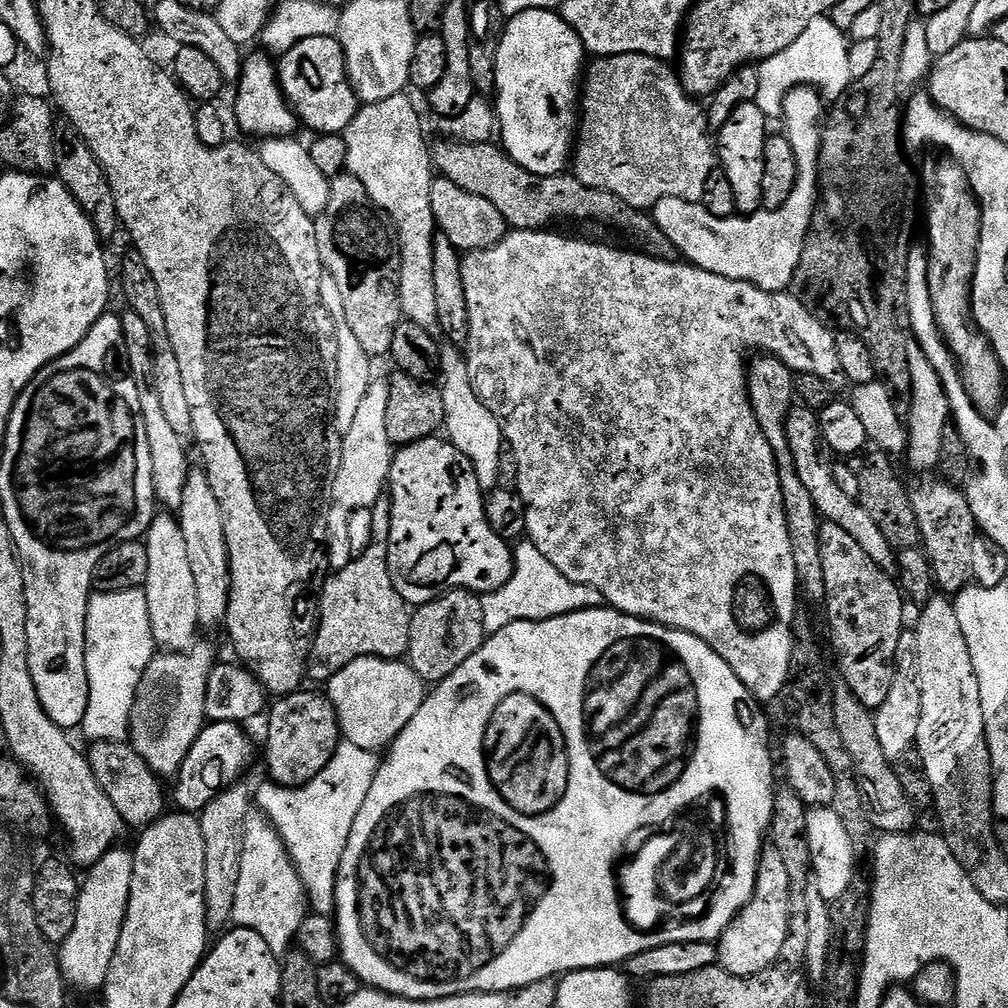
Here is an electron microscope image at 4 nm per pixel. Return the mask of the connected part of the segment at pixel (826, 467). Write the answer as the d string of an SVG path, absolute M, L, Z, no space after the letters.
M793 407L788 413L786 438L790 442L790 454L794 454L794 466L798 470L798 478L802 478L810 499L814 501L816 511L827 523L842 526L842 530L846 530L846 534L850 534L850 538L854 538L854 542L862 546L862 551L883 572L895 573L897 549L893 548L890 542L886 542L886 534L882 534L874 518L870 518L870 513L864 509L863 503L859 499L845 495L845 492L838 486L837 479L834 478L837 461L834 459L830 446L826 446L826 438L822 438L819 415L810 408Z

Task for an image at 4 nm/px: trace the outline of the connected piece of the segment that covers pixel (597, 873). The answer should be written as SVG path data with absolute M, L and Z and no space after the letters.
M605 606L605 607L602 607L602 608L587 608L587 609L586 609L586 610L582 610L582 611L581 611L581 612L571 612L571 613L570 613L570 614L566 614L566 615L565 615L565 616L555 616L555 617L554 617L554 618L550 618L550 619L549 619L549 620L519 620L519 621L518 621L518 622L514 622L514 623L513 623L513 624L511 624L511 625L510 625L510 626L506 626L506 627L505 627L505 628L503 628L503 629L502 629L502 630L498 630L498 634L494 634L494 635L493 635L493 636L488 636L488 637L487 637L487 639L485 639L485 642L484 642L484 645L482 645L482 646L481 646L481 648L479 648L479 650L478 650L478 651L477 651L477 652L475 652L475 654L474 654L474 655L473 655L473 656L471 656L471 657L470 657L470 658L466 658L466 662L462 662L462 666L458 666L458 670L454 670L454 674L450 674L450 675L449 675L449 676L448 676L448 677L447 677L447 678L445 678L445 680L441 680L441 681L440 681L440 683L439 683L439 684L437 684L437 685L435 685L435 687L433 687L433 688L432 688L432 689L431 689L431 691L429 691L429 692L428 692L428 693L427 693L427 695L425 695L425 697L424 697L424 701L423 701L423 702L422 702L422 706L418 706L418 714L414 714L414 718L410 718L410 722L409 722L409 723L408 723L408 725L406 725L406 727L405 727L405 728L404 728L404 729L403 729L403 730L402 730L402 734L398 734L398 738L397 738L397 739L396 739L396 740L393 740L393 741L392 741L392 743L391 743L391 745L390 745L390 747L389 747L389 748L388 748L388 749L387 749L387 752L386 752L386 755L388 755L388 757L387 757L387 756L386 756L386 755L385 755L385 756L384 756L384 757L383 757L383 759L381 759L381 761L380 761L380 769L378 769L378 770L377 770L377 772L376 772L376 777L375 777L375 778L374 778L374 782L373 782L373 786L372 786L372 787L370 787L370 794L366 794L366 802L362 802L362 810L358 810L358 818L354 818L354 830L350 830L350 842L346 842L346 850L345 850L345 851L344 851L344 853L343 853L343 854L342 854L342 862L341 862L341 863L340 863L340 865L339 865L339 866L338 866L338 874L337 874L337 875L336 875L336 911L335 911L335 913L334 913L334 921L335 921L335 928L336 928L336 938L337 938L337 942L338 942L338 944L339 944L339 951L338 951L338 956L339 956L339 959L340 959L340 960L341 960L341 961L342 961L342 963L344 963L344 965L345 965L345 966L347 966L347 967L348 967L348 968L349 968L349 969L350 969L350 970L354 970L354 974L358 974L358 978L359 978L359 979L360 979L360 982L361 982L361 985L364 985L364 986L367 986L367 987L368 987L368 988L369 988L369 989L372 989L372 990L375 990L375 991L377 991L377 992L387 992L387 993L388 993L388 995L389 995L389 996L400 996L400 997L402 997L402 998L403 998L403 999L404 999L404 1000L441 1000L441 999L442 999L442 998L446 998L446 997L447 997L447 996L463 996L463 995L465 995L465 994L467 994L467 993L470 993L470 992L498 992L498 993L501 993L501 994L507 994L507 993L510 993L510 992L514 992L514 991L516 991L516 989L517 989L517 988L521 988L521 987L522 987L522 986L526 986L526 985L527 985L527 984L529 984L529 983L530 983L530 982L538 982L538 981L539 981L539 980L546 980L546 979L549 979L549 978L556 978L556 977L559 977L559 976L560 976L560 975L561 975L561 974L567 974L567 973L569 973L569 972L576 972L576 971L578 971L578 969L579 969L579 968L607 968L607 967L609 967L609 966L620 966L620 965L623 965L623 964L624 964L624 963L625 963L625 962L627 962L627 960L628 960L628 959L630 959L630 958L631 958L631 956L633 956L633 955L634 955L634 954L638 954L638 953L639 953L639 952L641 952L641 951L642 951L642 950L650 950L650 949L651 949L651 948L657 948L657 947L658 947L658 946L660 946L660 936L656 936L656 940L652 940L652 936L632 936L632 932L628 932L628 928L624 928L624 924L620 924L620 916L616 916L616 900L612 900L612 876L608 876L608 868L612 868L612 856L616 856L616 852L620 852L620 844L624 844L624 836L628 836L628 832L632 832L632 828L640 828L640 824L652 824L652 820L664 820L664 816L668 816L668 812L676 812L676 808L680 808L680 804L688 804L688 800L696 800L696 796L700 796L700 792L708 792L708 788L724 788L724 796L730 796L730 802L731 802L731 803L732 803L732 809L730 809L730 818L731 818L731 819L732 819L732 822L731 822L731 825L730 825L730 837L731 837L731 836L732 836L732 846L733 846L733 848L731 848L731 846L730 846L730 845L728 845L728 844L724 844L724 839L726 839L726 833L725 833L725 832L724 832L724 831L723 831L723 830L722 830L722 829L720 829L720 828L708 828L708 836L710 836L710 838L708 838L708 844L710 844L710 848L708 848L708 854L710 854L710 856L708 856L708 854L706 854L706 852L704 852L704 858L702 858L702 860L700 860L700 858L698 858L698 910L699 910L699 911L700 911L700 912L701 912L701 914L702 914L702 924L700 924L700 932L696 932L696 928L688 928L688 932L672 932L672 936L693 936L693 938L695 938L695 940L711 940L711 941L713 941L713 942L716 942L716 941L719 941L719 938L720 938L720 935L722 935L722 934L723 934L723 933L724 933L724 931L725 931L725 930L726 930L726 926L730 926L730 922L731 922L731 921L732 921L732 920L733 920L733 919L734 919L734 918L735 918L735 917L736 917L736 916L737 916L737 915L738 915L738 914L739 914L739 912L741 912L741 911L742 911L742 910L743 910L743 908L744 908L744 907L745 907L745 906L746 906L746 902L750 902L750 898L751 898L751 897L752 897L752 895L753 895L753 894L754 894L754 886L755 886L755 885L756 885L756 879L757 879L757 878L758 878L758 866L759 866L759 865L760 865L760 851L762 851L762 849L764 849L764 848L765 848L765 847L766 847L766 833L767 833L767 832L768 832L768 831L769 831L769 828L770 828L770 826L771 826L771 824L772 824L772 815L773 815L773 814L774 814L774 810L775 810L775 798L776 798L776 793L777 793L777 791L778 791L778 784L775 784L775 782L774 782L774 781L772 781L772 756L773 756L773 760L774 760L774 752L773 752L773 749L772 749L772 752L771 752L771 750L770 750L770 749L768 749L768 728L769 728L769 729L770 729L770 720L769 720L769 717L768 717L768 716L767 716L767 715L766 715L766 712L765 712L765 709L764 709L764 708L763 708L763 707L760 707L760 706L757 706L757 705L756 705L756 704L755 704L755 703L754 703L754 701L753 701L753 699L752 699L752 696L751 696L751 695L750 695L750 693L749 693L749 692L748 692L748 691L747 691L747 690L746 690L746 686L742 686L742 682L741 682L741 681L740 681L740 679L739 679L739 678L738 678L738 674L734 674L734 670L730 670L730 666L726 666L726 662L725 662L725 661L724 661L724 659L722 659L722 658L721 658L721 656L720 656L720 655L719 655L719 654L717 654L717 653L716 653L716 652L715 652L715 651L714 651L714 650L710 650L710 646L706 646L706 642L702 642L702 641L701 641L701 640L699 640L699 639L698 639L698 638L697 638L697 636L695 636L695 635L694 635L694 634L690 634L690 633L689 633L689 632L679 632L679 631L678 631L678 630L674 630L674 629L673 629L673 628L667 628L667 627L666 627L666 626L662 626L662 625L661 625L661 624L658 624L658 623L655 623L655 622L653 622L653 621L651 621L651 620L639 620L639 618L638 618L638 617L636 617L636 616L627 616L627 614L625 614L625 612L617 612L617 611L616 611L616 609L615 609L615 608L613 608L613 607L611 607L611 606Z

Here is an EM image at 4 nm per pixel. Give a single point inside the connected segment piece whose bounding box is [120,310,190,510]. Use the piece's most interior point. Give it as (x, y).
(167, 454)

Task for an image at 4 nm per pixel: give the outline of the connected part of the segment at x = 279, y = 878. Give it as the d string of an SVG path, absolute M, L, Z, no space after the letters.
M251 815L244 831L241 877L238 878L232 911L233 923L261 934L270 952L282 958L291 949L307 915L307 896L283 840L265 817Z

